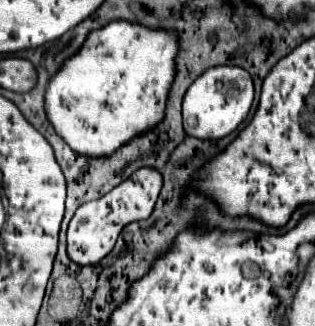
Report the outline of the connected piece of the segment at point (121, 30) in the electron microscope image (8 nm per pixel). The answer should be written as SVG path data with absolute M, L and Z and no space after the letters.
M111 21L105 29L95 29L89 33L81 49L49 79L45 89L45 111L49 123L77 155L113 155L121 145L127 145L141 133L153 131L165 119L169 89L177 73L175 57L177 33L169 33L169 29L145 29L145 25L137 25L137 21Z

